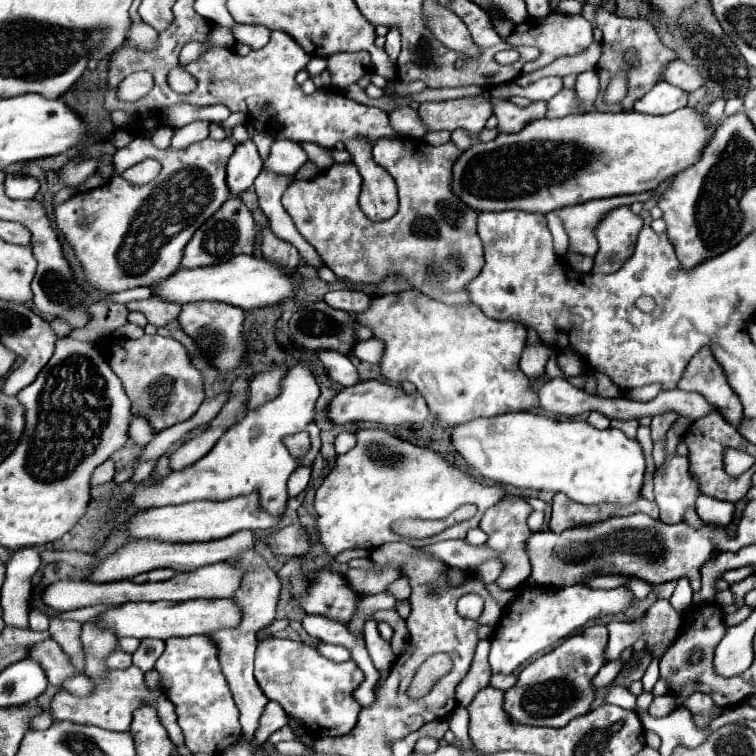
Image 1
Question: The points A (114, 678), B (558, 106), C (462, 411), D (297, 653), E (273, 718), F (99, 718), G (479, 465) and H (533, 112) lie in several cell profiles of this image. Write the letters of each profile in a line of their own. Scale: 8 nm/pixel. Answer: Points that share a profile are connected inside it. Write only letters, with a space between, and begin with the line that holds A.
A F
B
C
D
E
G
H

